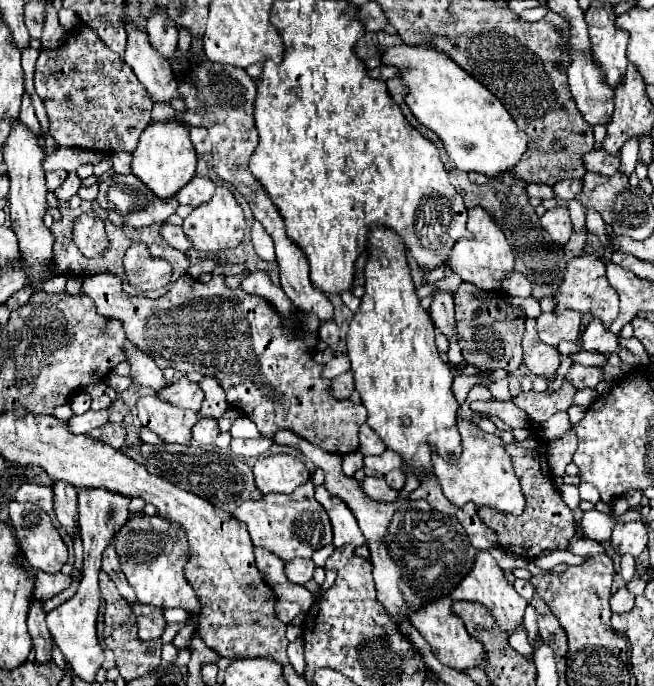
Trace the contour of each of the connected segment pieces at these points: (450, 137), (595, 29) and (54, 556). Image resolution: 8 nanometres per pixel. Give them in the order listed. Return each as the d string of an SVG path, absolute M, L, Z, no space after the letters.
M398 44L378 50L382 64L400 70L402 84L408 90L404 102L416 120L442 140L444 150L456 162L458 170L498 178L518 164L526 152L526 134L514 124L502 102L450 60L446 52L440 52L432 44Z
M592 4L586 12L592 58L604 72L604 82L616 90L626 74L626 32L614 30L614 12L608 4Z
M10 502L10 518L14 524L14 532L18 538L18 544L24 552L26 562L34 568L34 570L42 570L42 572L60 572L60 568L68 562L68 550L66 544L62 542L58 530L52 526L52 520L46 512L42 510L32 510L32 504L18 504L18 502Z

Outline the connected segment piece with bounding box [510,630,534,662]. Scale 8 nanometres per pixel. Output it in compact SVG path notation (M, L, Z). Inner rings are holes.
M522 630L522 632L514 632L514 636L510 638L510 646L512 646L516 652L520 652L526 660L530 660L530 662L532 662L534 654L532 654L532 646L528 644L526 630Z

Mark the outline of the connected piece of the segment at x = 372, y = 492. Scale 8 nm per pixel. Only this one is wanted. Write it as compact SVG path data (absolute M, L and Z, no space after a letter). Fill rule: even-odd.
M366 476L364 480L358 482L358 486L362 488L364 494L368 494L368 498L376 502L390 502L398 496L398 492L392 490L382 476Z

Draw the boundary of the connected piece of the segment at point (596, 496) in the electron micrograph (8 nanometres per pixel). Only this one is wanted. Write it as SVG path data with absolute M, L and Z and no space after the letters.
M580 482L580 500L588 500L592 504L596 504L600 500L600 492L590 484L590 482Z

